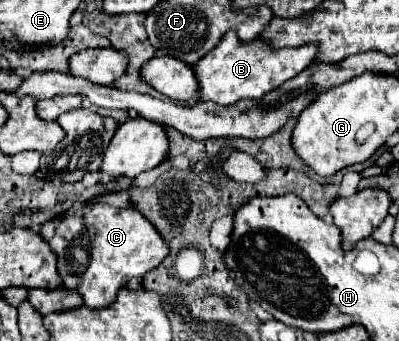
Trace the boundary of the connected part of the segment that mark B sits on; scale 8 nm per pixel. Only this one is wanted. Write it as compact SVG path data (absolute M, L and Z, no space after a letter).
M225 34L219 44L193 64L203 102L211 100L221 106L237 104L239 100L261 100L267 92L277 90L283 82L303 72L313 64L313 46L301 50L269 50L265 42L237 42L237 34Z

